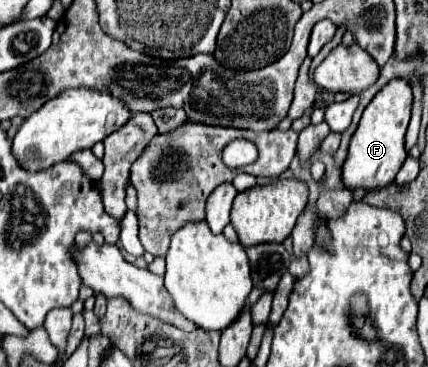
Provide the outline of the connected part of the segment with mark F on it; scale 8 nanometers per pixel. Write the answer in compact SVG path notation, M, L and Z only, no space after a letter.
M394 79L376 93L376 97L364 109L360 125L350 141L348 159L342 167L344 187L348 187L350 191L356 187L372 191L386 187L394 181L398 169L406 159L404 135L410 123L410 111L412 111L412 89L406 79Z

